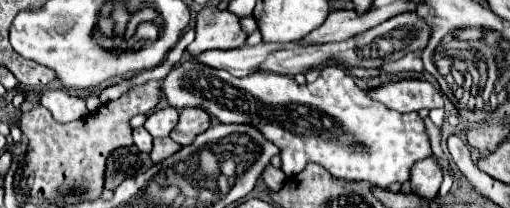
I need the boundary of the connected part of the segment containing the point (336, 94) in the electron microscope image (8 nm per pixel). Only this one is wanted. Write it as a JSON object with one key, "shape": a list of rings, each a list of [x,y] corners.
{"shape":[[[187,60],[171,68],[171,72],[161,80],[161,92],[169,106],[183,110],[189,106],[203,108],[207,114],[219,118],[221,122],[247,122],[255,124],[267,140],[281,148],[281,170],[287,176],[299,174],[309,162],[321,164],[329,174],[347,178],[347,180],[365,180],[375,186],[391,186],[395,182],[407,182],[409,170],[417,160],[431,156],[429,136],[423,120],[417,112],[399,114],[395,110],[385,108],[379,102],[373,102],[349,76],[347,70],[337,64],[325,66],[319,70],[319,78],[313,84],[299,86],[291,76],[271,74],[271,72],[255,72],[243,78],[235,78],[225,70],[211,70],[211,66],[203,66],[197,60]]]}

